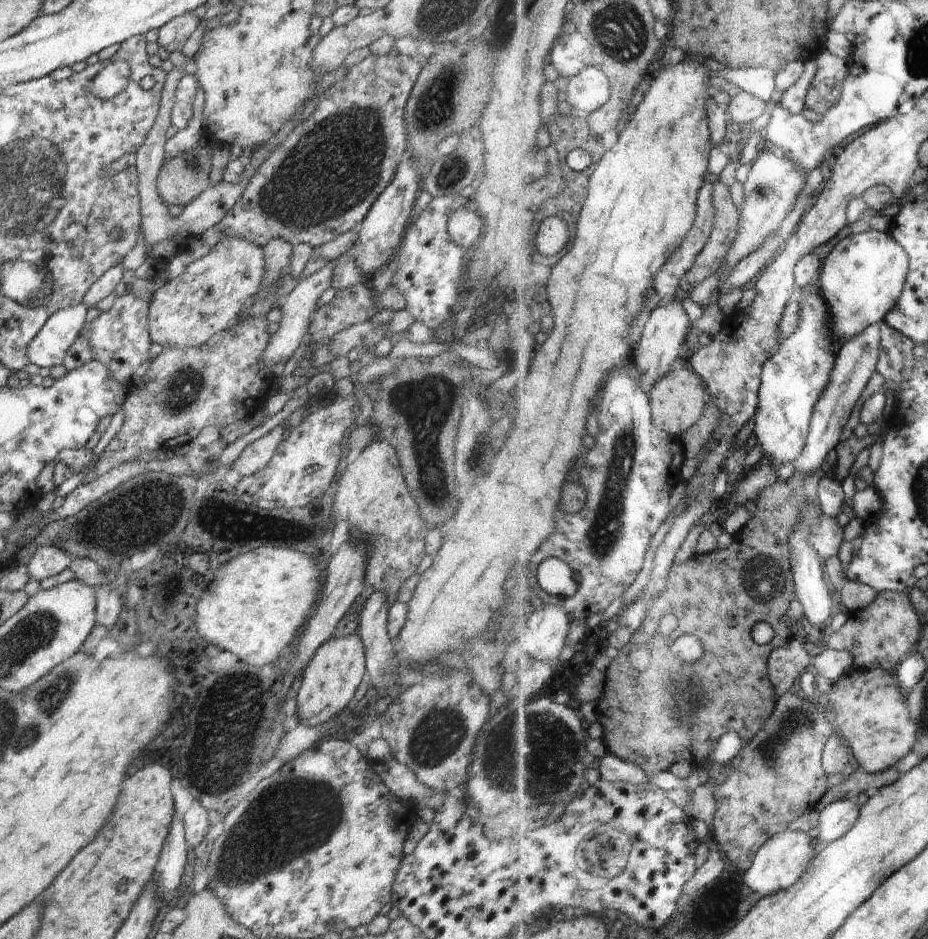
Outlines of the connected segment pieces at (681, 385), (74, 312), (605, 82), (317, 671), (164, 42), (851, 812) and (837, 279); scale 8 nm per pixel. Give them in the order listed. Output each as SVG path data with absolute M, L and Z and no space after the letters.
M690 366L672 372L663 381L658 382L649 393L653 403L653 419L657 427L682 437L705 415L708 404L706 394L708 392L704 379Z
M79 305L57 310L44 323L28 345L30 363L42 368L63 364L64 355L79 337L87 322L87 306Z
M592 64L571 79L566 94L576 109L589 115L610 102L613 85L606 72Z
M356 632L347 637L332 636L318 647L303 672L302 684L297 690L295 722L317 727L332 721L354 698L360 682L367 679L366 672L365 650Z
M184 13L159 28L157 43L168 53L182 50L188 37L200 26L200 19L192 13Z
M845 798L833 802L821 812L820 824L815 832L819 846L845 837L856 826L864 808L857 799Z
M888 231L848 235L829 254L820 280L820 290L831 307L831 320L838 338L854 339L872 324L883 323L909 283L911 258Z

